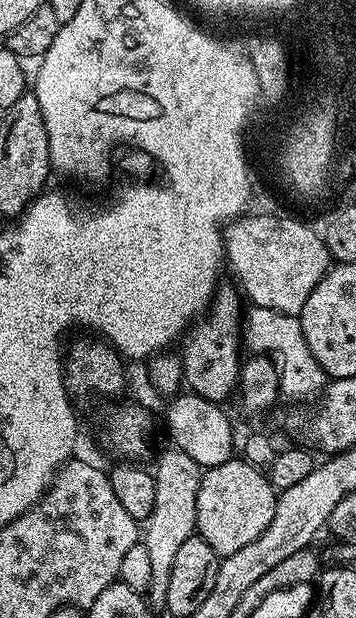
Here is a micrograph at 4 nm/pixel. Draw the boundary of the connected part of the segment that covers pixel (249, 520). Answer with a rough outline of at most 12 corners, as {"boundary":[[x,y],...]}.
{"boundary":[[245,458],[211,463],[196,532],[219,558],[256,542],[278,492]]}

